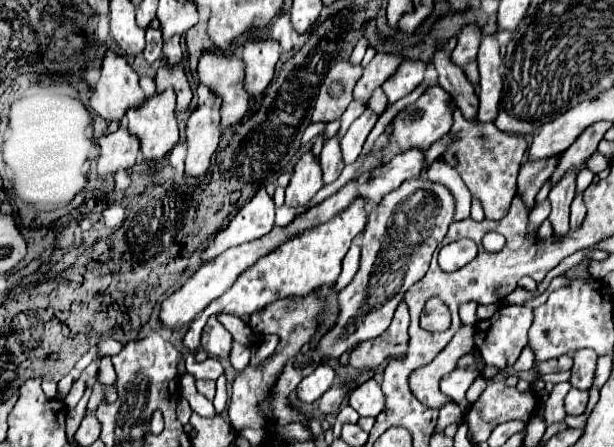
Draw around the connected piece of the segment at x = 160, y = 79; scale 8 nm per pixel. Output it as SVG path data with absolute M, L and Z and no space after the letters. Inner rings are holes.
M162 64L156 74L156 86L158 86L158 92L162 92L166 88L174 88L176 96L178 96L178 106L182 106L182 108L186 108L192 100L192 90L190 90L188 78L184 74L184 68L180 64L174 64L174 66Z

